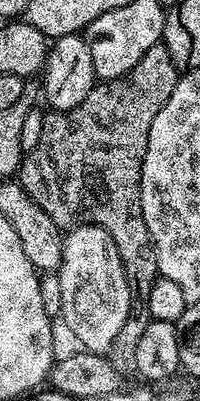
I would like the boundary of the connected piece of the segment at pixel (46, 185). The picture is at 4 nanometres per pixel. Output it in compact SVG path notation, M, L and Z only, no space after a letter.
M164 45L150 48L130 72L97 81L78 108L45 113L42 136L38 136L38 144L25 153L18 171L20 187L56 226L101 226L114 240L128 277L132 301L140 304L129 313L106 355L121 376L135 371L134 351L138 349L142 328L146 328L150 320L144 303L158 277L156 250L140 203L142 160L150 140L150 124L154 124L154 116L162 112L162 104L170 100L170 92L174 92L180 75Z

